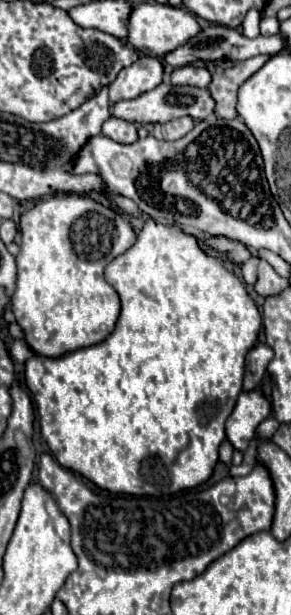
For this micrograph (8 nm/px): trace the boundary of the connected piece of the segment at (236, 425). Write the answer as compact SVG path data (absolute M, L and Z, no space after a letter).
M257 387L251 391L243 391L235 403L233 413L227 419L227 425L225 425L227 439L235 449L245 451L257 427L267 417L271 417L271 403L263 395L263 389Z

